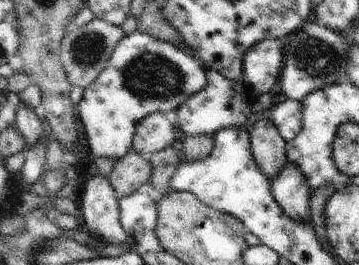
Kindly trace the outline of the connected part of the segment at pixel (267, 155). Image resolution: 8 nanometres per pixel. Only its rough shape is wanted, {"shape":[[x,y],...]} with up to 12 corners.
{"shape":[[266,116],[249,135],[254,161],[272,183],[288,163],[286,142]]}

